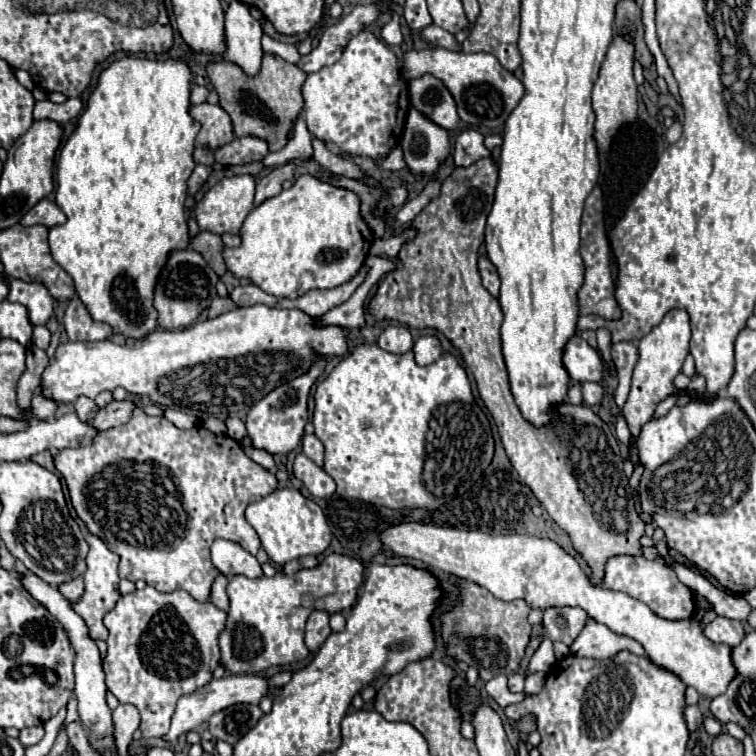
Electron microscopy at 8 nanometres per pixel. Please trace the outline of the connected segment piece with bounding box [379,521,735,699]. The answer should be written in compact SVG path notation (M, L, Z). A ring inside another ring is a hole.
M413 521L383 529L379 539L393 555L419 559L433 569L443 569L465 581L477 583L501 601L523 599L531 609L541 611L549 607L581 607L591 619L607 625L613 633L627 635L641 643L651 663L675 673L685 685L695 687L707 699L725 693L729 681L735 677L731 647L709 641L703 635L699 621L663 619L627 593L611 591L593 583L581 571L577 559L551 539L533 535L489 535Z

